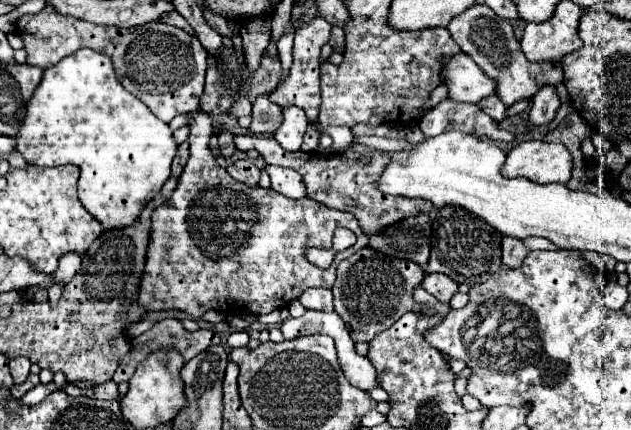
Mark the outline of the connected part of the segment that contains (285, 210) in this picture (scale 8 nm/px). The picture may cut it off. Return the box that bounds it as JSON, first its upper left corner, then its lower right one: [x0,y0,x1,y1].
[138,113,368,319]

